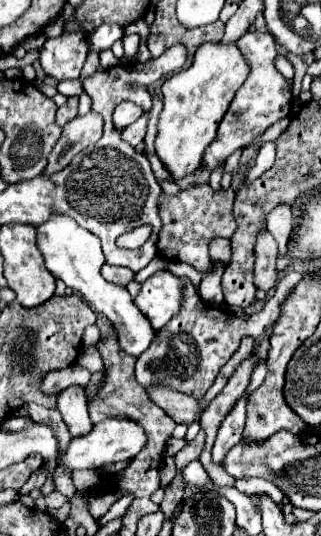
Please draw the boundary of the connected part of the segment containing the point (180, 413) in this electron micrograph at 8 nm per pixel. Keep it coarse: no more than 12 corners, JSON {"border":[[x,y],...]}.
{"border":[[148,387],[148,397],[176,423],[190,425],[202,401],[170,387]]}

